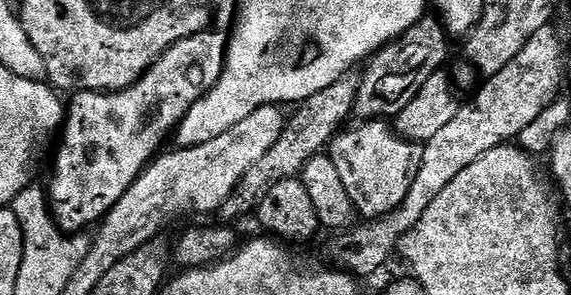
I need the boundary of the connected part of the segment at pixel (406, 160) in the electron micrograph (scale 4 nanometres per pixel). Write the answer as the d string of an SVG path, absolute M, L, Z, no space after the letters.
M367 119L357 125L359 127L351 126L349 129L339 131L330 142L328 154L332 165L336 165L337 171L340 172L340 181L344 181L344 189L348 189L348 197L352 201L355 212L363 220L373 221L382 215L392 213L402 204L404 197L408 197L408 189L412 189L412 181L416 181L416 173L420 170L422 144L403 139L384 119Z

